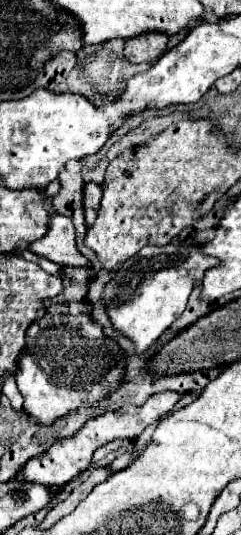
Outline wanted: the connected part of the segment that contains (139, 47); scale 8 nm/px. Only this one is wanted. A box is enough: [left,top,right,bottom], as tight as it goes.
[124,33,168,63]

